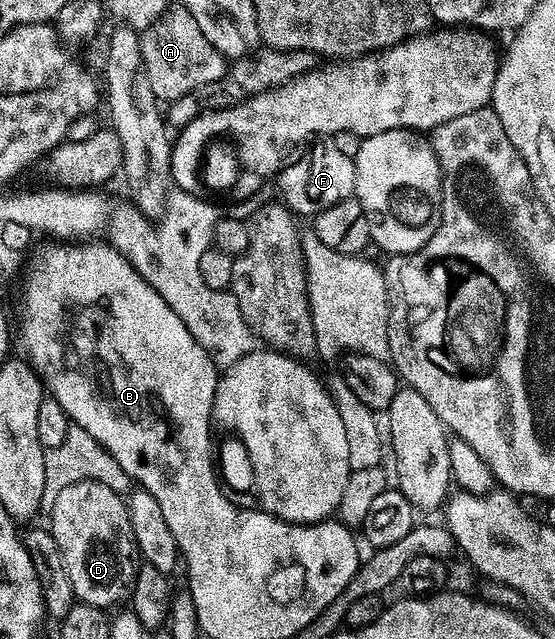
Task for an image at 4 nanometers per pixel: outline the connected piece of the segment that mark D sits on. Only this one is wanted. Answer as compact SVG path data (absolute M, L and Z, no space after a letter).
M93 480L71 485L59 494L58 501L55 502L50 514L50 520L52 520L50 524L52 536L54 541L58 541L60 562L72 582L73 596L80 603L88 603L92 607L101 609L109 609L108 607L122 602L123 599L125 602L136 586L136 573L142 559L132 534L131 513L125 496Z

